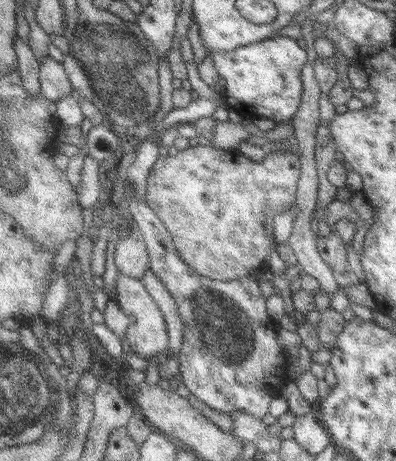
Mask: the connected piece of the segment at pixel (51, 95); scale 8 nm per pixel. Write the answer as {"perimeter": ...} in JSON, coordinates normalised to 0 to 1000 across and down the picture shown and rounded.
{"perimeter":[[[111,124],[96,139],[101,202],[129,223],[177,206],[182,189],[159,154],[157,141],[134,126]]]}

